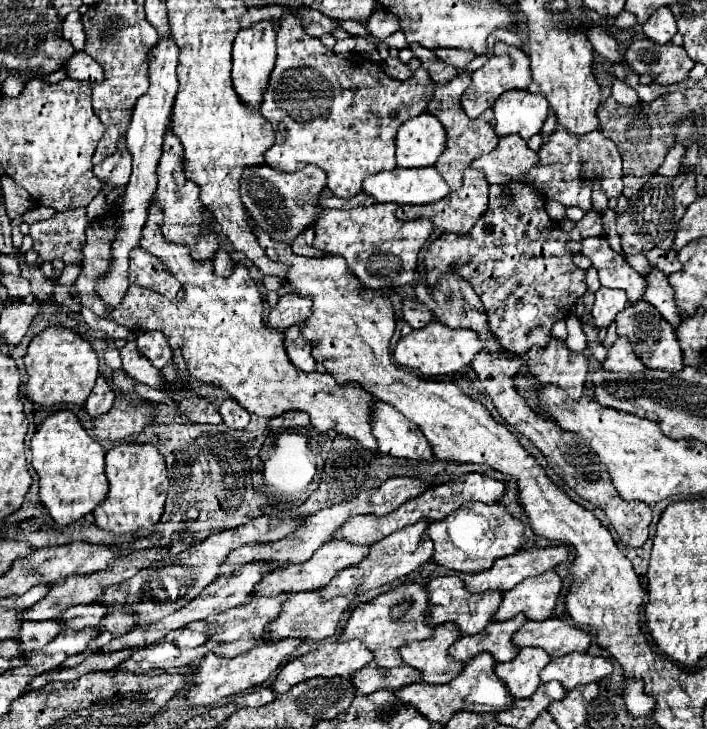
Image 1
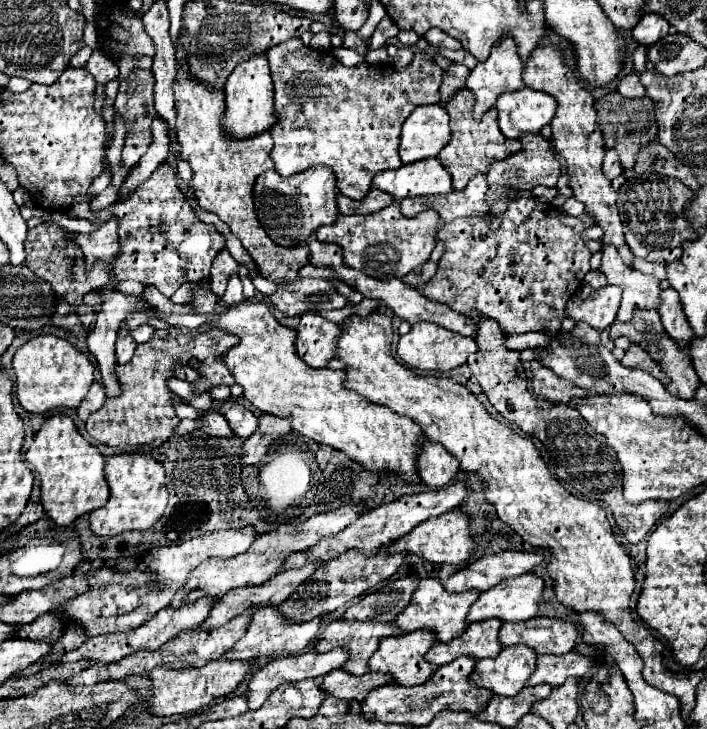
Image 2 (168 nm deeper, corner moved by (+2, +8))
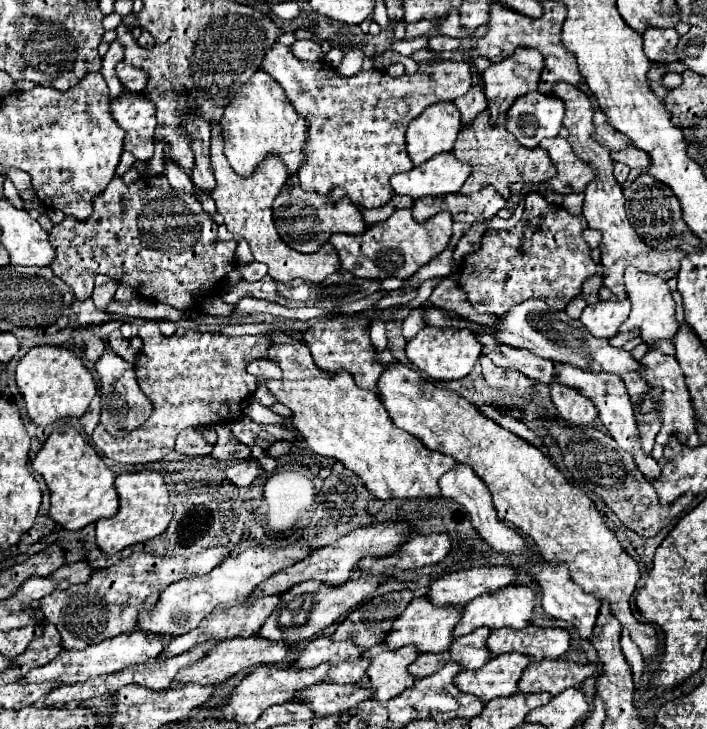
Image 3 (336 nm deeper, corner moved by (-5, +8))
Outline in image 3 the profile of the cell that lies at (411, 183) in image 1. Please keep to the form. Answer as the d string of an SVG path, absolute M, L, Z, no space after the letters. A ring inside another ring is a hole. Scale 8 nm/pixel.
M452 154L434 156L406 174L396 174L390 184L396 194L412 196L446 196L460 190L464 180L470 176L470 166L456 160Z

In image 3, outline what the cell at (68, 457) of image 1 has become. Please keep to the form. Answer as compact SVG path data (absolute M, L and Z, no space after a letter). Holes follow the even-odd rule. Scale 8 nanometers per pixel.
M68 424L56 426L32 460L32 468L42 474L50 490L50 518L66 530L80 530L100 518L110 518L118 510L118 494L114 490L114 472Z

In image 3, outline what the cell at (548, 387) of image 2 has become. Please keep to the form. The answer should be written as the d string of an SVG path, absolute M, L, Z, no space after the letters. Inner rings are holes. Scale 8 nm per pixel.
M550 384L550 396L562 420L570 424L590 424L598 418L596 406L590 398L586 398L576 388L568 388L562 384Z

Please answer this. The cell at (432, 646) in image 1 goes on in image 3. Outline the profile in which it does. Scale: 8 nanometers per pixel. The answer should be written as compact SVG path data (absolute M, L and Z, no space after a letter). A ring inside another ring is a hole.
M386 642L376 644L364 652L372 664L358 686L372 688L376 700L390 700L404 692L404 688L414 686L416 678L408 672L408 666L418 658L416 646L404 646L390 650Z

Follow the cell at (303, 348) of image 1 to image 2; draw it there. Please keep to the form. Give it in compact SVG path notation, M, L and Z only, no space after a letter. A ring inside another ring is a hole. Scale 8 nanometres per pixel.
M303 314L301 324L297 328L297 354L311 368L327 368L327 364L335 358L337 336L341 334L341 324L329 322L317 314Z

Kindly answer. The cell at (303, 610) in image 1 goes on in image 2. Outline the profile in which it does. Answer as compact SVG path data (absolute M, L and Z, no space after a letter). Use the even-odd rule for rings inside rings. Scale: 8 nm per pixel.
M269 606L269 608L259 608L253 612L253 618L247 626L247 632L241 640L235 642L235 646L231 650L227 650L223 654L223 658L227 660L255 660L255 658L281 658L281 656L297 656L303 652L303 648L319 634L321 630L321 618L311 620L311 622L303 622L303 624L295 624L295 622L287 622L277 606Z

